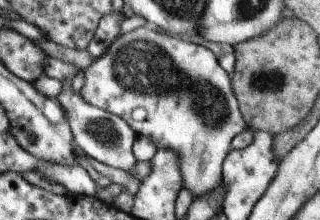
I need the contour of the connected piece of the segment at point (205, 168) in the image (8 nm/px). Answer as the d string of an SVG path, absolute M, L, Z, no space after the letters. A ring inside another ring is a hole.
M144 26L129 32L129 34L120 35L110 46L109 49L100 57L95 59L87 69L85 74L85 85L79 91L82 98L93 107L109 112L111 115L119 116L138 137L149 138L155 147L175 152L180 165L180 174L182 186L192 195L192 198L199 199L213 193L222 183L222 167L227 154L232 149L232 141L235 136L242 134L249 129L246 121L241 115L236 95L234 94L231 74L228 74L218 64L216 57L205 46L200 46L193 42L183 41L178 37L171 37L161 34L151 26Z

